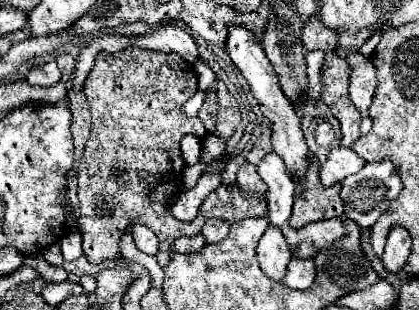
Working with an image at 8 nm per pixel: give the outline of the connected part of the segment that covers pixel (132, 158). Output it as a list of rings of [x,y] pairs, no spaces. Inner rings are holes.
[[[124,49],[122,53],[98,53],[96,61],[94,61],[94,67],[86,79],[86,85],[84,85],[84,95],[88,99],[88,105],[90,105],[90,113],[92,113],[92,129],[90,129],[90,137],[86,141],[86,147],[84,147],[84,153],[82,153],[82,161],[80,161],[80,167],[78,167],[78,199],[80,199],[80,217],[78,217],[78,231],[82,235],[82,243],[84,243],[84,253],[88,257],[90,263],[94,265],[100,265],[104,261],[114,261],[120,257],[120,251],[118,251],[118,241],[122,237],[122,233],[126,231],[128,223],[136,221],[136,223],[144,223],[148,225],[152,231],[156,231],[158,239],[160,239],[160,245],[158,245],[158,263],[160,267],[166,267],[168,261],[170,261],[170,247],[174,243],[174,239],[182,237],[182,235],[198,235],[202,225],[206,223],[206,219],[224,219],[228,221],[230,225],[236,223],[236,221],[242,221],[246,217],[266,217],[268,209],[266,209],[266,201],[260,201],[260,197],[256,195],[250,195],[250,193],[244,193],[238,185],[220,185],[214,193],[210,193],[204,203],[200,205],[200,211],[198,211],[198,219],[194,219],[192,223],[184,223],[184,221],[178,221],[176,217],[172,217],[170,213],[170,205],[174,201],[174,197],[182,191],[182,169],[184,169],[184,161],[180,157],[180,135],[193,134],[199,138],[203,138],[205,134],[205,127],[203,122],[198,118],[182,118],[180,115],[180,107],[182,103],[186,103],[190,97],[194,97],[194,93],[198,91],[198,79],[194,71],[194,67],[184,61],[180,56],[175,53],[156,53],[152,49]]]

